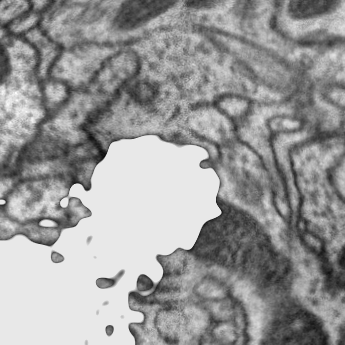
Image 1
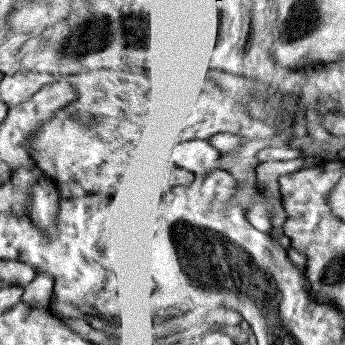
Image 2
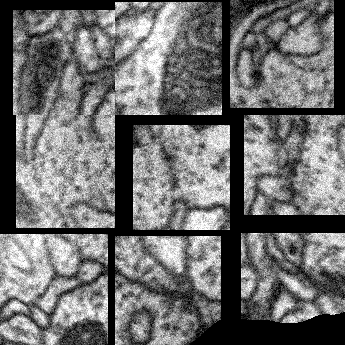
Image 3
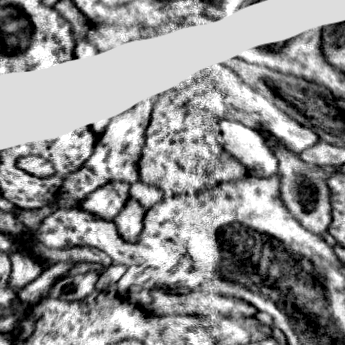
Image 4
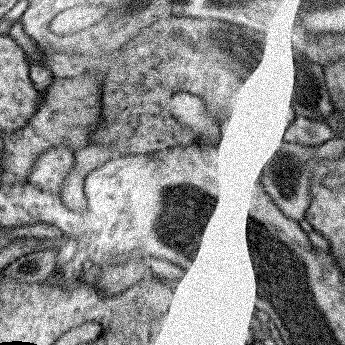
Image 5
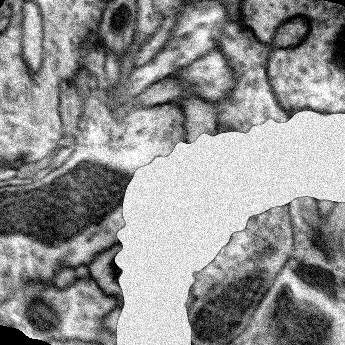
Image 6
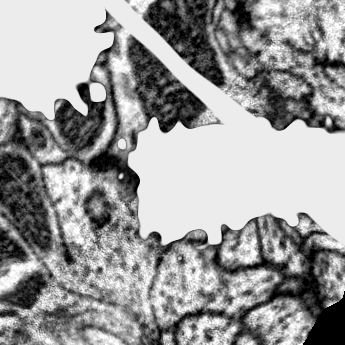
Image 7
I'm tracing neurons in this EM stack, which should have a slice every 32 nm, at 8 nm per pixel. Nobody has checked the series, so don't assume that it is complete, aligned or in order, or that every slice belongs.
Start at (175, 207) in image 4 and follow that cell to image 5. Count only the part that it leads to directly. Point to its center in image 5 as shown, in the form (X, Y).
(186, 200)

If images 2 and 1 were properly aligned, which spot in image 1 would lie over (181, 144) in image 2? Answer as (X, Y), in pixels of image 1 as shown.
(194, 108)

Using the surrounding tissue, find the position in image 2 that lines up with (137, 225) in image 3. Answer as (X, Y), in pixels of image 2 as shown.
(47, 143)

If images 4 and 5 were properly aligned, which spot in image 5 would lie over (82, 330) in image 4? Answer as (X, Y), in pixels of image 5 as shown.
(43, 310)

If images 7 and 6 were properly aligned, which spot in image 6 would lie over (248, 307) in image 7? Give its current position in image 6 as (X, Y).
(257, 45)

